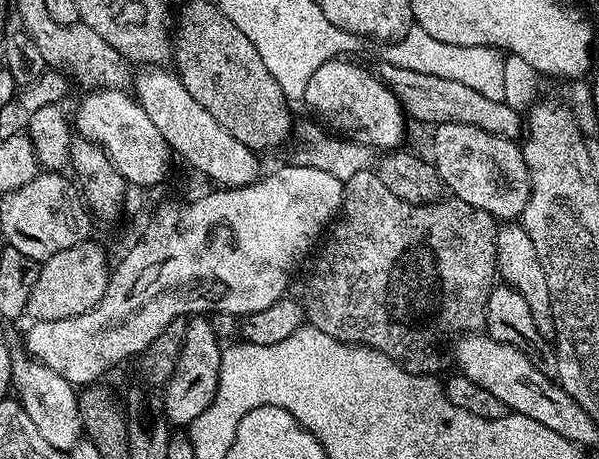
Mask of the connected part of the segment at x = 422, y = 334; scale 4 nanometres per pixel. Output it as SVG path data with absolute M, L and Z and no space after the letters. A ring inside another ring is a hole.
M367 170L354 174L344 182L344 197L340 203L339 213L327 233L332 237L332 244L328 244L328 252L315 253L316 261L308 268L308 273L299 280L294 288L294 298L302 306L304 319L311 327L330 334L344 344L354 344L365 348L373 348L392 359L393 365L400 364L408 372L419 376L436 376L440 374L450 360L444 357L444 339L457 334L476 334L485 327L484 311L488 295L492 293L494 281L497 279L496 266L496 230L497 221L489 212L480 212L474 206L455 198L441 198L434 204L407 204L402 198L394 198L386 186L377 178L375 171ZM440 232L460 232L460 236L440 236Z

